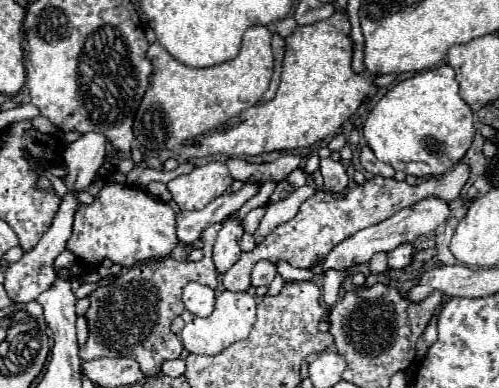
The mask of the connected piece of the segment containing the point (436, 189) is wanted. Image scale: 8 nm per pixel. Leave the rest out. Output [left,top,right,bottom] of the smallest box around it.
[223,162,469,292]

